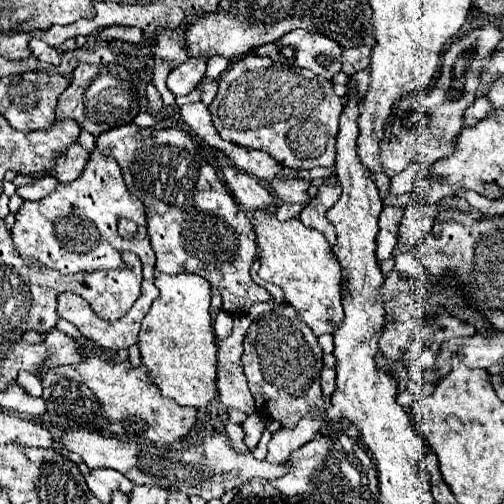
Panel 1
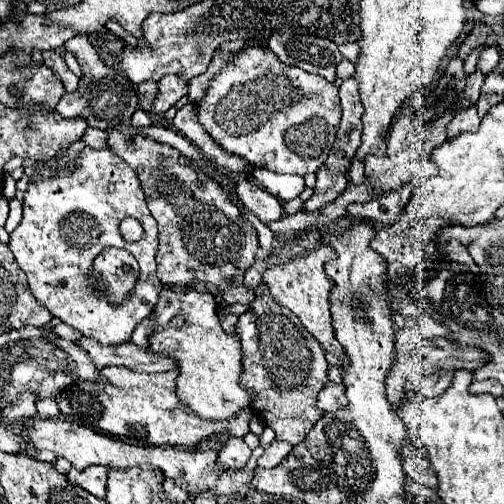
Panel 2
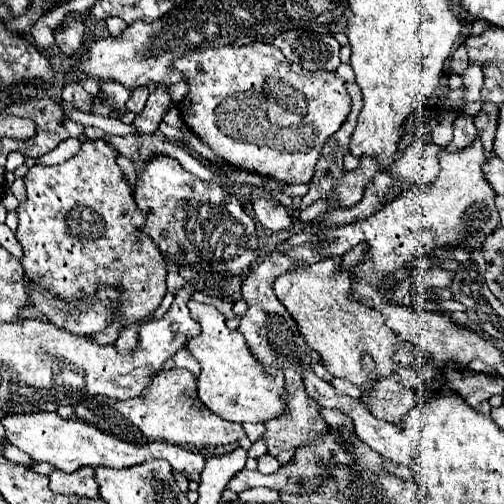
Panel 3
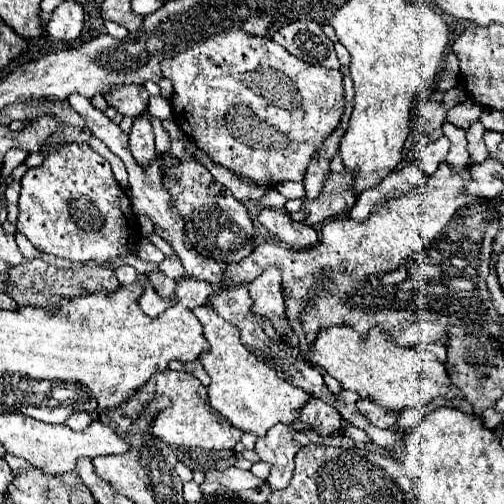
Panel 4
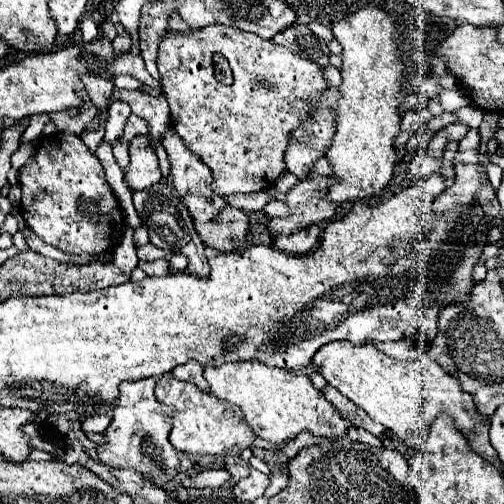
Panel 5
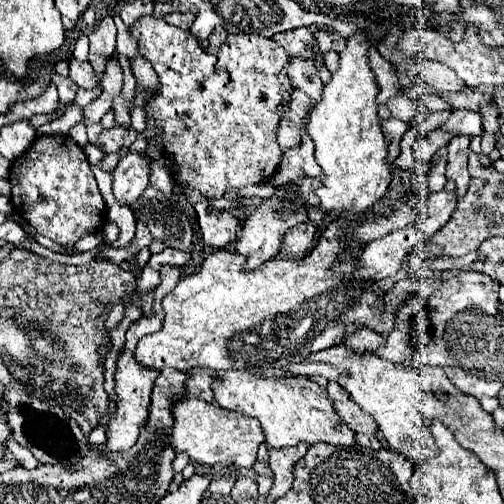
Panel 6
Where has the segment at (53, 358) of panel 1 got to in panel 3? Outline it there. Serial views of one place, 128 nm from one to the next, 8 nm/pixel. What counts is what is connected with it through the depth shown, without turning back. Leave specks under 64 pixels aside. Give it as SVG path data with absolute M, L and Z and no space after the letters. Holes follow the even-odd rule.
M134 322L132 326L128 326L126 330L122 330L122 334L120 334L120 338L116 340L116 348L120 348L120 350L128 350L128 348L132 348L136 342L136 332L138 332L138 326L140 326L140 322ZM188 350L176 352L176 354L164 364L164 371L170 370L170 368L186 368L186 370L190 370L194 376L200 374L200 364L198 364L198 360L196 360Z

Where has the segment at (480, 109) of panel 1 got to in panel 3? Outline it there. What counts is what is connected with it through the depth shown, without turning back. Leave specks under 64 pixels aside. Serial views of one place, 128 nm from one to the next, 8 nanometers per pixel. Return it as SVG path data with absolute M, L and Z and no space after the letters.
M458 116L458 118L452 122L452 126L454 126L454 138L452 138L452 142L446 146L448 152L456 152L458 148L466 148L466 146L468 146L472 140L476 140L476 136L478 136L472 118Z

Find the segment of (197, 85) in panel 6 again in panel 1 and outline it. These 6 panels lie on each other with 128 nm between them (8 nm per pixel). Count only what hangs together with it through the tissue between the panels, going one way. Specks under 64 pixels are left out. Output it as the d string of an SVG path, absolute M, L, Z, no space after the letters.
M248 54L236 60L218 80L220 88L212 104L208 106L212 122L222 140L234 142L244 148L262 150L270 154L280 166L294 170L312 170L318 166L334 166L336 160L336 132L342 114L342 100L334 94L332 82L316 76L310 70L296 66L280 66L268 56Z

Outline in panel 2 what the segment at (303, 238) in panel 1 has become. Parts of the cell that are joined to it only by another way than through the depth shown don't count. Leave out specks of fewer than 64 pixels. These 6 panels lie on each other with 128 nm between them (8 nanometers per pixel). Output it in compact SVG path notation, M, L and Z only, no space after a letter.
M320 244L312 254L304 256L304 258L296 258L284 266L278 268L270 268L264 272L264 282L270 290L270 294L276 298L278 304L282 304L284 308L292 310L300 322L304 324L304 328L320 342L320 346L334 354L336 358L340 358L344 364L348 364L348 356L342 348L342 344L336 340L334 336L334 328L332 328L332 314L330 314L330 292L332 292L332 282L326 278L324 274L324 264L328 260L336 258L336 250L328 244Z

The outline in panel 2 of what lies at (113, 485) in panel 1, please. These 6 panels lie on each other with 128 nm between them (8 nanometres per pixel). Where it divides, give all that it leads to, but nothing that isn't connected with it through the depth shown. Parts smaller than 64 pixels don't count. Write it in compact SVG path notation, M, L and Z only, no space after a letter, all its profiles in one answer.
M88 466L84 470L72 468L66 478L70 484L76 484L84 488L86 492L94 494L96 498L106 498L106 478L108 478L108 468L104 466Z

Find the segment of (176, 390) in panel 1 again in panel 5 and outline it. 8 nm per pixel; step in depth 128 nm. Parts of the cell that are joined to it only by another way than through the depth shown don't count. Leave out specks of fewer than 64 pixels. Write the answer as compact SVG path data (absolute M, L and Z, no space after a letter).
M236 362L224 364L222 368L206 366L204 378L216 398L238 406L254 434L272 444L292 440L300 432L310 432L314 436L332 440L338 440L346 434L346 420L342 420L340 414L328 404L324 394L312 386L308 376L290 374L288 370L280 368L268 368L260 362Z

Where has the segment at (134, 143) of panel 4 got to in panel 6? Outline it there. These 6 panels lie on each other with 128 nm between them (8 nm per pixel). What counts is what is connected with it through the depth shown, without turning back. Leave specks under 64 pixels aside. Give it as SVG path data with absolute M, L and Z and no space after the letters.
M128 154L120 160L116 170L112 172L112 192L120 206L132 206L148 186L150 174L150 158L142 154Z

